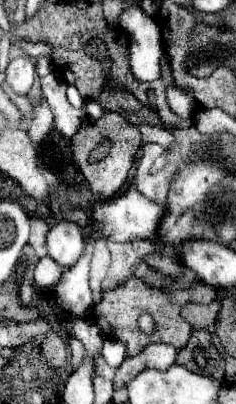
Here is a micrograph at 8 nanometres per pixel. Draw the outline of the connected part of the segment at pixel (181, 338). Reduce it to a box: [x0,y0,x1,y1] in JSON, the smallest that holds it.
[95,277,217,357]

